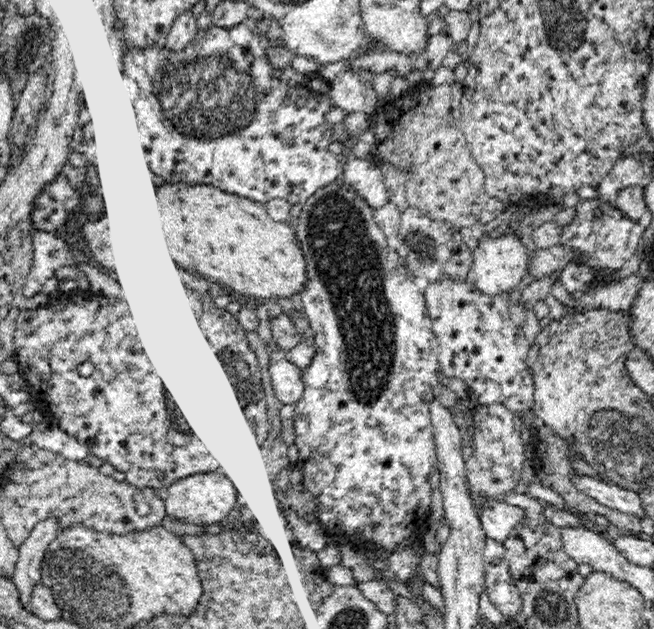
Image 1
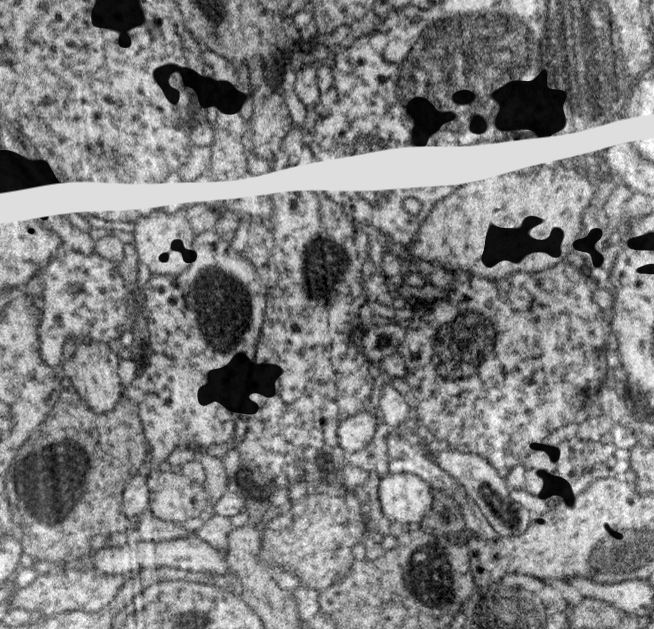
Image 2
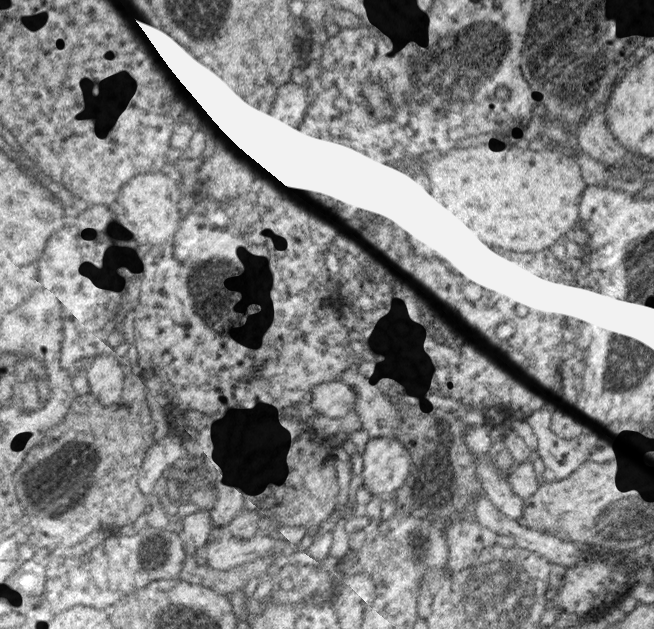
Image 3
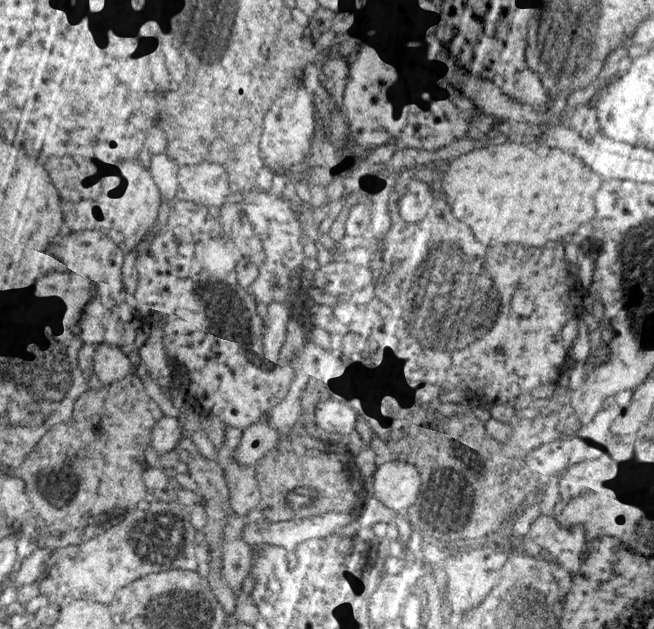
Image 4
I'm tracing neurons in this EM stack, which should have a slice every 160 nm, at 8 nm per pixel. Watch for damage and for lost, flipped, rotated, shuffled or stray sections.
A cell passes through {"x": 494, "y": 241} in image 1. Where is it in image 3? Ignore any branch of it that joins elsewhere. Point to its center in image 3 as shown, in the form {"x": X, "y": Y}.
{"x": 147, "y": 206}

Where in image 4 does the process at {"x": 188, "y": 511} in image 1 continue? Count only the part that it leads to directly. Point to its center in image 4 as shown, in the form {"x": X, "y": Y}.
{"x": 397, "y": 485}

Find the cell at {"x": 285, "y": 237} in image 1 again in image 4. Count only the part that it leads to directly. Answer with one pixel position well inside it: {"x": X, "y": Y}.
{"x": 528, "y": 195}

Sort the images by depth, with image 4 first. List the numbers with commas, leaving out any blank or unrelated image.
4, 3, 2, 1

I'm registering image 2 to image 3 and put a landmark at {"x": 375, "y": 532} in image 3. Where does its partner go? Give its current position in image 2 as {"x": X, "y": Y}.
{"x": 386, "y": 558}

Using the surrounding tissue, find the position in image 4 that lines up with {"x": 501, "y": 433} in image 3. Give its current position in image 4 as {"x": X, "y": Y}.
{"x": 491, "y": 436}

